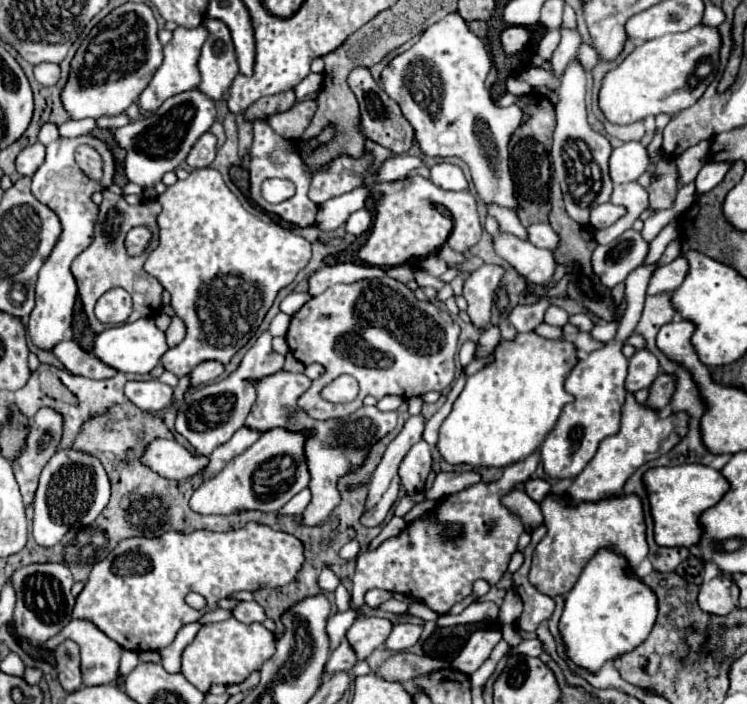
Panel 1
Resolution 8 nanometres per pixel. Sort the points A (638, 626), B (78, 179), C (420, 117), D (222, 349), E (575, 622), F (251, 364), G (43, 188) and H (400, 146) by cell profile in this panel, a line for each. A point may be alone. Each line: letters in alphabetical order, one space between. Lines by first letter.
A E
B G
C
D
F
H

